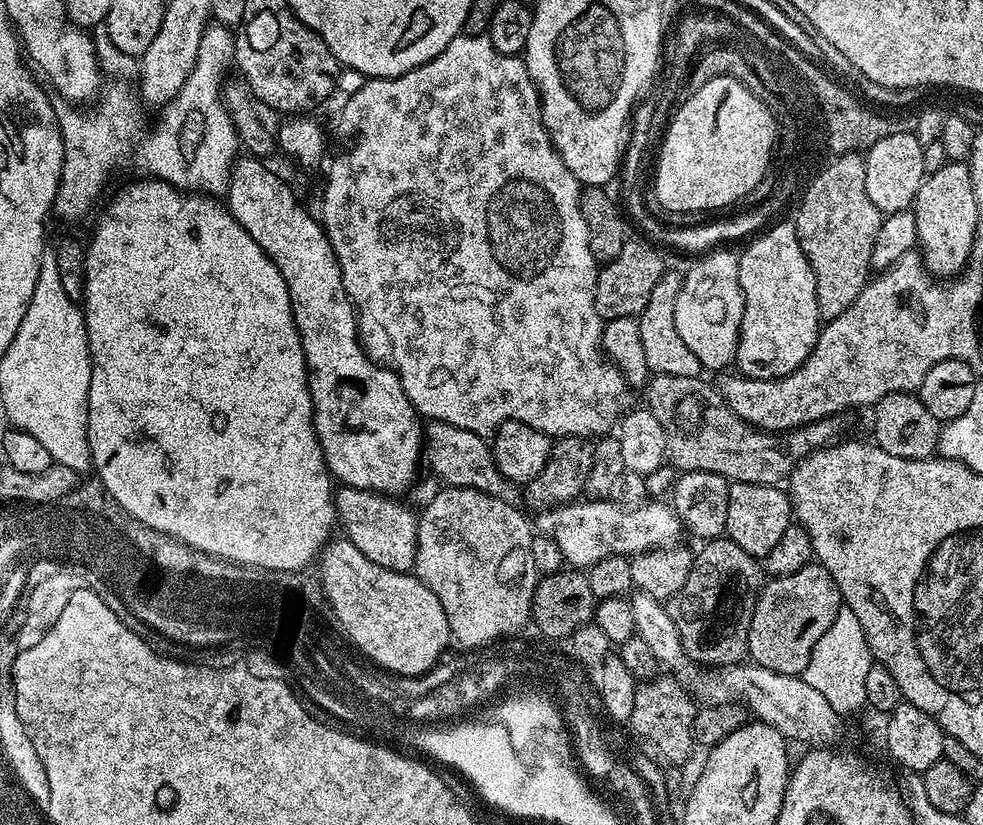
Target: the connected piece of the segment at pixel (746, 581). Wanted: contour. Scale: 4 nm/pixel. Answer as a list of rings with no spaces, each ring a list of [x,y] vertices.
[[[727,538],[709,540],[701,548],[704,549],[695,553],[692,569],[688,571],[686,578],[686,586],[682,586],[682,590],[672,596],[667,609],[678,628],[681,644],[690,661],[696,664],[698,662],[700,666],[738,664],[748,656],[750,622],[762,587],[762,564],[757,557],[746,554],[742,546]]]

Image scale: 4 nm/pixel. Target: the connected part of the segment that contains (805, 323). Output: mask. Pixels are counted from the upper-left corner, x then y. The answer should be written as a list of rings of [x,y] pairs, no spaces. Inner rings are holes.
[[[773,223],[752,241],[753,244],[745,252],[739,253],[744,313],[734,364],[735,367],[740,367],[737,368],[739,375],[747,376],[749,380],[777,380],[788,376],[806,363],[808,357],[812,355],[816,339],[820,336],[822,321],[818,314],[816,279],[794,226]]]

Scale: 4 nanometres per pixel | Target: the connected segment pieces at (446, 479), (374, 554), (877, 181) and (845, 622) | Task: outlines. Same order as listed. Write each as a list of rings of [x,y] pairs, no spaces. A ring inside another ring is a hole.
[[[433,420],[427,425],[424,442],[426,445],[426,464],[432,467],[431,475],[441,485],[449,488],[476,488],[491,496],[511,497],[514,485],[498,470],[492,457],[489,441],[470,430],[448,424],[444,420]]]
[[[340,486],[335,489],[336,518],[339,527],[344,527],[343,535],[370,562],[391,572],[411,573],[416,567],[416,547],[418,546],[418,516],[404,504],[396,504],[395,499],[379,492],[367,492],[361,488]]]
[[[902,130],[867,148],[864,169],[866,194],[870,194],[870,202],[878,206],[881,214],[907,212],[915,205],[918,190],[924,185],[924,145],[920,143],[919,136]]]
[[[841,606],[838,615],[810,654],[810,662],[806,662],[803,680],[814,686],[830,702],[830,706],[839,714],[856,712],[866,704],[866,674],[874,663],[872,651],[866,642],[866,634],[854,610]]]

